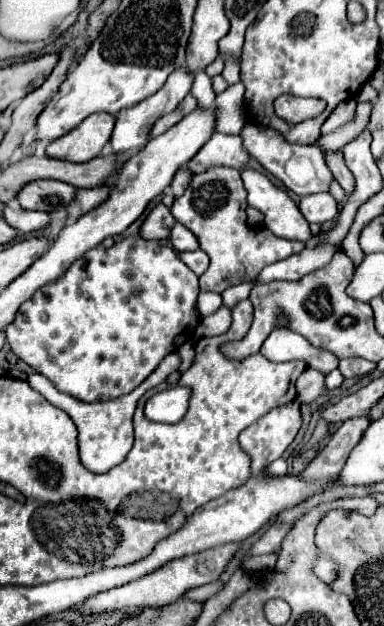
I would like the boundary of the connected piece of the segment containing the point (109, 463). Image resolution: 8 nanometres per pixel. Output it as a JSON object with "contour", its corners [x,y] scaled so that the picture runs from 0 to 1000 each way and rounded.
{"contour":[[[409,588],[404,594],[393,594],[393,601],[383,607],[372,607],[372,613],[362,613],[346,626],[310,633],[299,639],[279,639],[279,642],[211,642],[201,636],[190,636],[185,629],[154,626],[117,601],[89,596],[73,601],[70,610],[81,613],[86,623],[96,623],[102,629],[112,629],[138,649],[154,649],[159,655],[169,655],[185,671],[195,674],[195,681],[206,684],[206,725],[211,725],[211,738],[247,757],[268,757],[279,751],[289,751],[294,744],[315,741],[331,728],[331,722],[346,712],[346,681],[341,681],[341,665],[352,658],[352,645],[357,639],[398,617],[409,617]]]}

